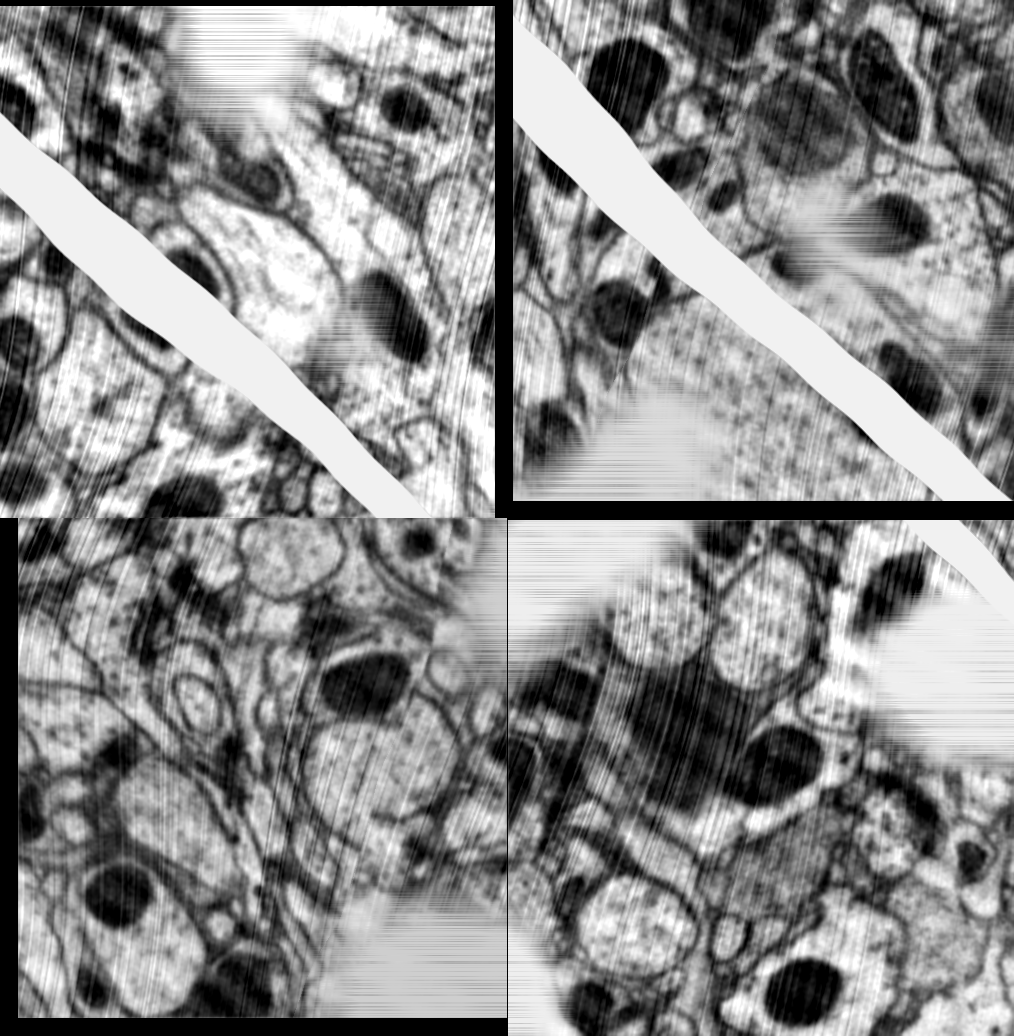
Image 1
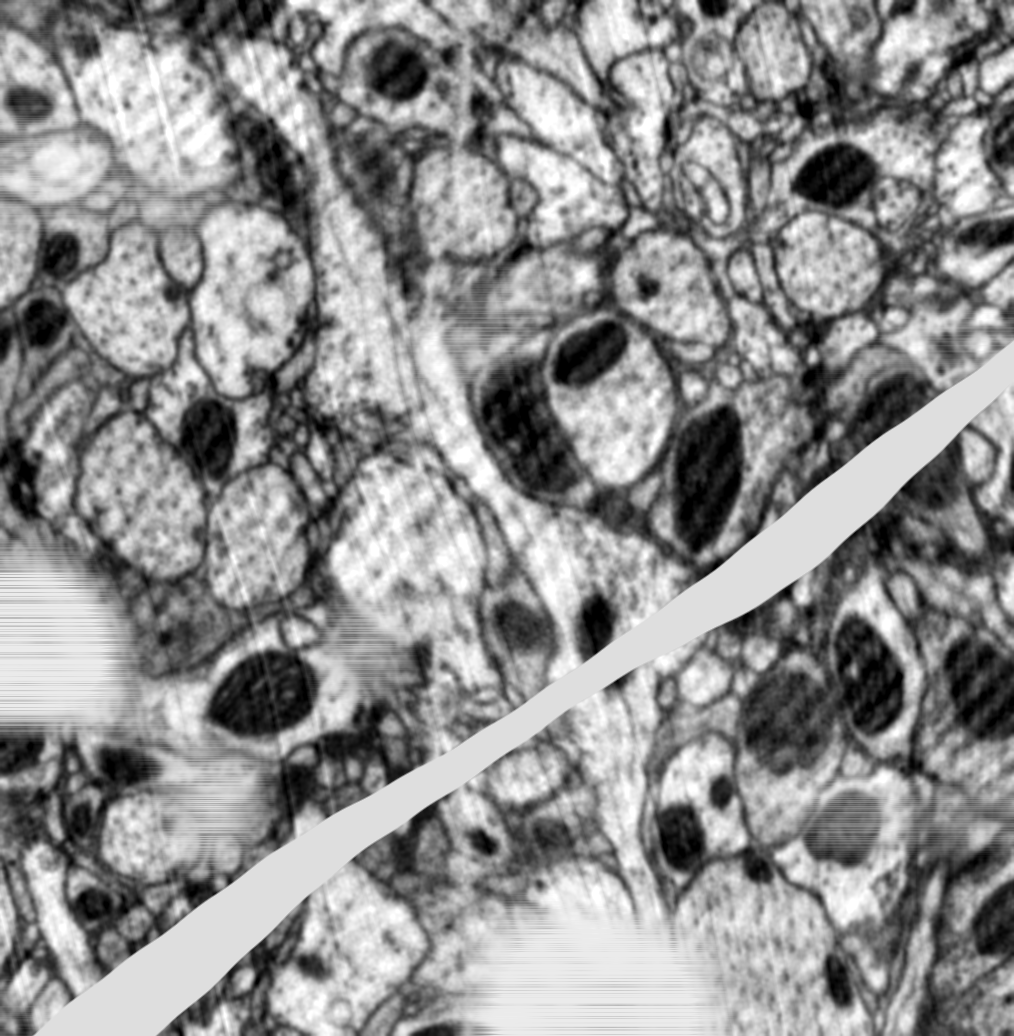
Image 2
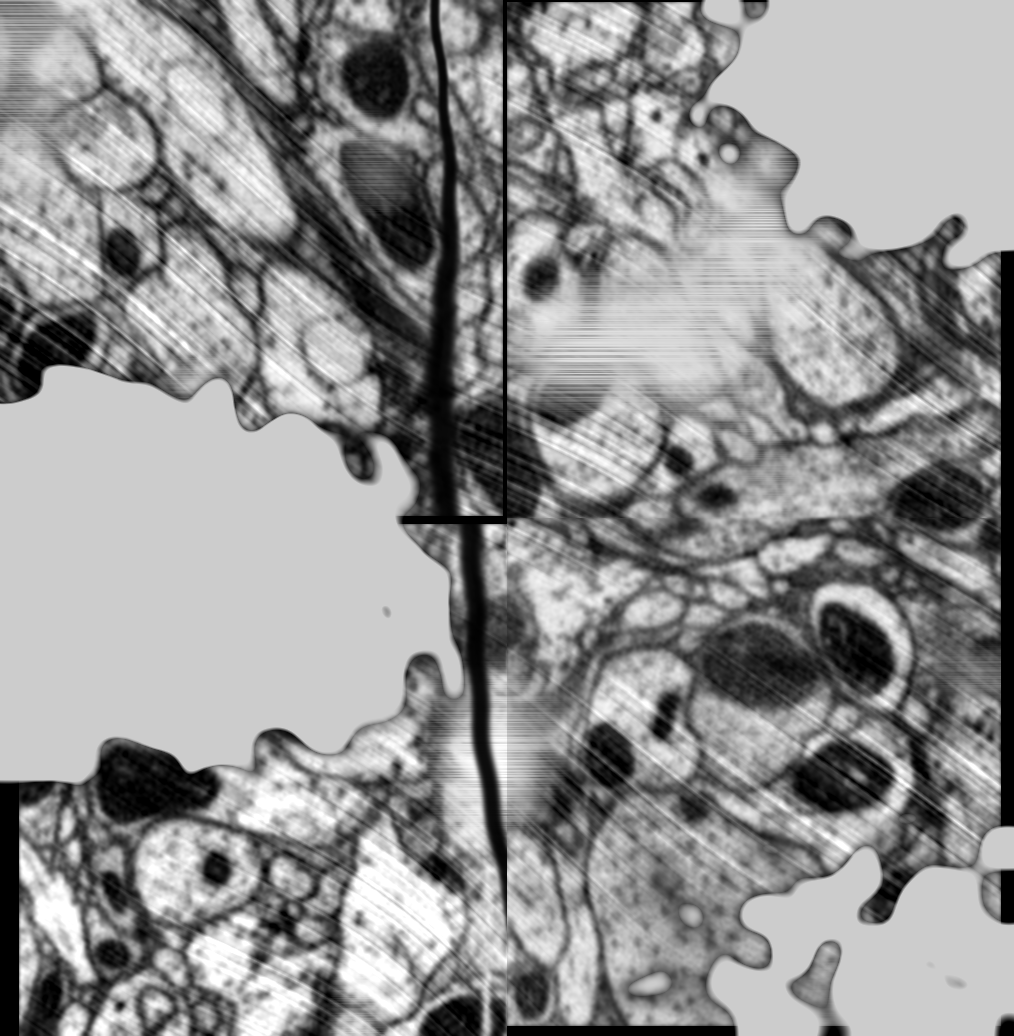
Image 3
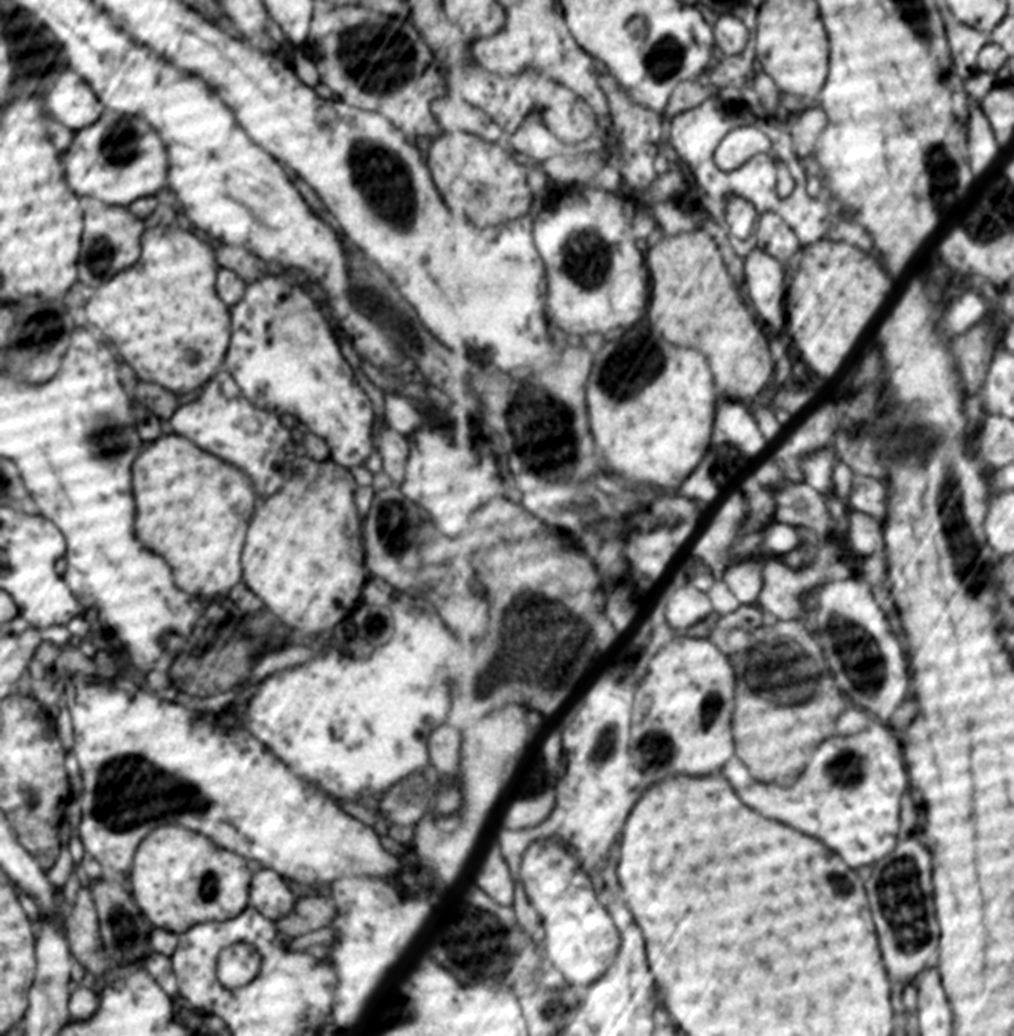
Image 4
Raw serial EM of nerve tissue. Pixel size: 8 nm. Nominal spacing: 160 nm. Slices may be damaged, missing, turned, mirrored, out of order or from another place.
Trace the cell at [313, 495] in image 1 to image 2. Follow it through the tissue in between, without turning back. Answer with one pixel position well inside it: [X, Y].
[320, 454]

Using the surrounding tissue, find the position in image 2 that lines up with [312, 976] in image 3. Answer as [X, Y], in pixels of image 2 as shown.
[270, 1000]

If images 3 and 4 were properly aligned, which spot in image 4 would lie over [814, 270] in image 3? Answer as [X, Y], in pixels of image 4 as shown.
[850, 267]

